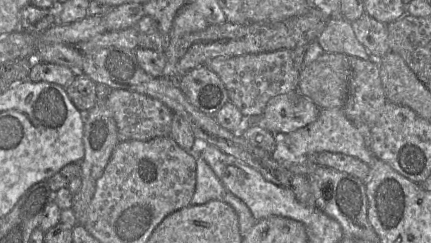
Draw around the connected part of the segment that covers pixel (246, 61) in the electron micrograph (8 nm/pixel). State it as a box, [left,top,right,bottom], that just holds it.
[206,49,300,117]

